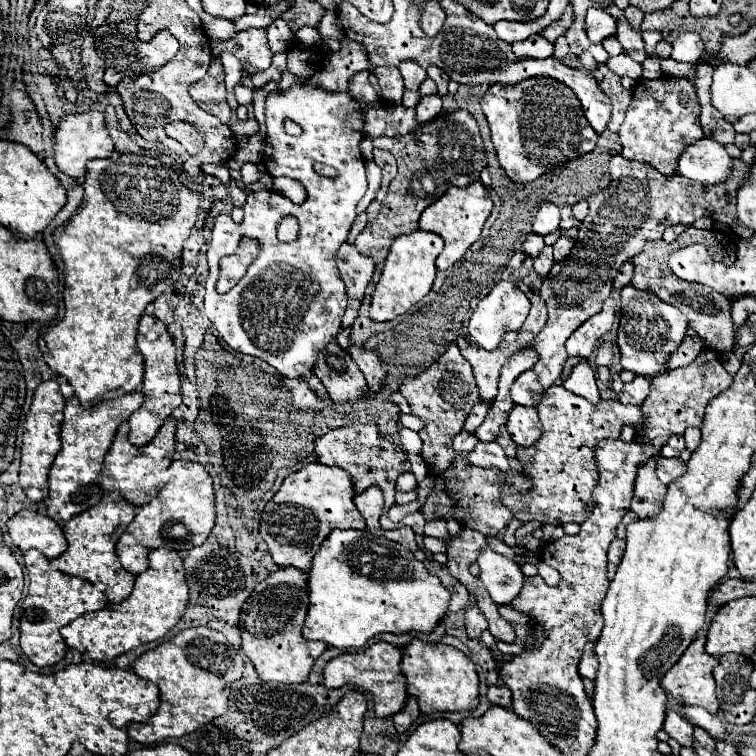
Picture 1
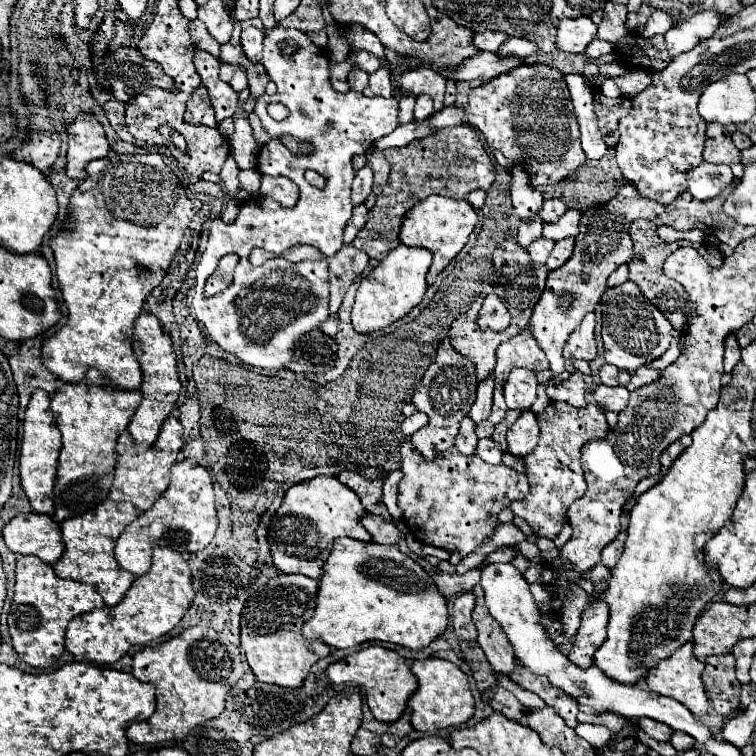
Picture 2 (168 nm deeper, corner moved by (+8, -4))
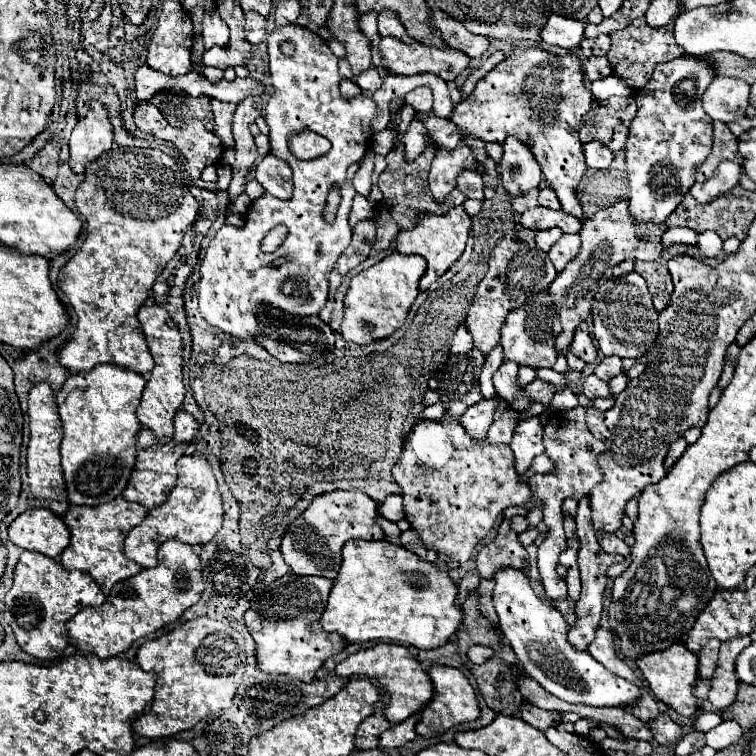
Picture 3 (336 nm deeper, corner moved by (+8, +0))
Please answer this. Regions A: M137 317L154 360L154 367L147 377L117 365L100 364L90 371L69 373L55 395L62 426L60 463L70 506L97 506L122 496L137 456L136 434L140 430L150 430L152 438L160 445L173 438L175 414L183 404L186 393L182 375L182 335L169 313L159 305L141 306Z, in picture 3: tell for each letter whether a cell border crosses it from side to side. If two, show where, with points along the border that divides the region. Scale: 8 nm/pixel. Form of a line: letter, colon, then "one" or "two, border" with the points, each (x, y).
A: two, border (147, 377), (141, 393), (141, 400), (135, 409), (136, 418), (143, 428)

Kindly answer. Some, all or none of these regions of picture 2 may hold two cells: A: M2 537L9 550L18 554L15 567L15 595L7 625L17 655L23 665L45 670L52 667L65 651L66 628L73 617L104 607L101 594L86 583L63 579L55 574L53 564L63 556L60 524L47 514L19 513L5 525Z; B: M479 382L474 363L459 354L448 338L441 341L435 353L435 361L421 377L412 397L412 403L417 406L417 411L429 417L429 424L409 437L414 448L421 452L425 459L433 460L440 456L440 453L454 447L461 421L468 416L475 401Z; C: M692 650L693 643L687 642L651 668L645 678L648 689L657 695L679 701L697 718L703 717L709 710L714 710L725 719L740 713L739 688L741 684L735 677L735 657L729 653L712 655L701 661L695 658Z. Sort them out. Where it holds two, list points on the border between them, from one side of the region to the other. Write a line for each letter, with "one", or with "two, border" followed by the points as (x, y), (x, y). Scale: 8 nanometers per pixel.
A: two, border (18, 556), (35, 554), (52, 566)
B: one
C: two, border (704, 661), (705, 665), (700, 679), (711, 709)

